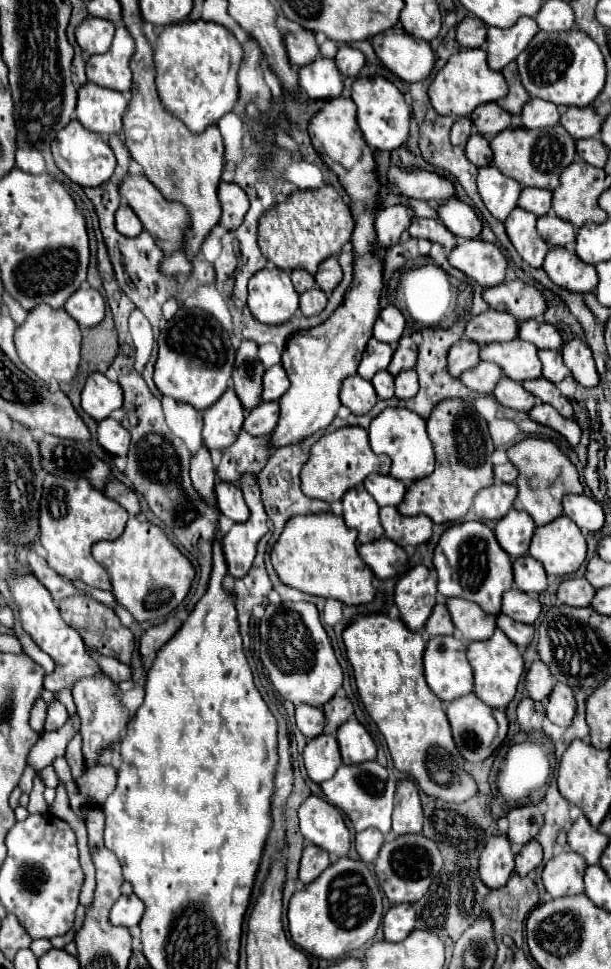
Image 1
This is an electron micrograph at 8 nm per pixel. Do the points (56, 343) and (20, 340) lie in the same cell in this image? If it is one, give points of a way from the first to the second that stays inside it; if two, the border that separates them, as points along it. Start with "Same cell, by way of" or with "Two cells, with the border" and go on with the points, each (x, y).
Same cell, by way of (38, 347)

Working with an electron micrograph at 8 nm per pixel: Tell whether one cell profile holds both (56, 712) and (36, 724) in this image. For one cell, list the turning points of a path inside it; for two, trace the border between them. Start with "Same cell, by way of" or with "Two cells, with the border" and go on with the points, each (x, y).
Two cells, with the border (43, 731), (44, 723), (46, 721), (46, 709), (48, 707), (46, 704)

